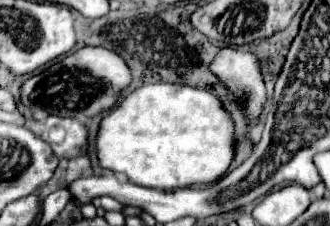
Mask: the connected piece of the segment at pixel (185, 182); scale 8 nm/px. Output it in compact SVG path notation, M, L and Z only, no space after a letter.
M146 84L128 94L122 104L112 110L102 122L98 132L98 160L104 168L126 174L134 184L174 190L194 184L212 184L220 180L230 168L236 152L236 132L230 112L222 100L204 88L176 86L176 84Z

